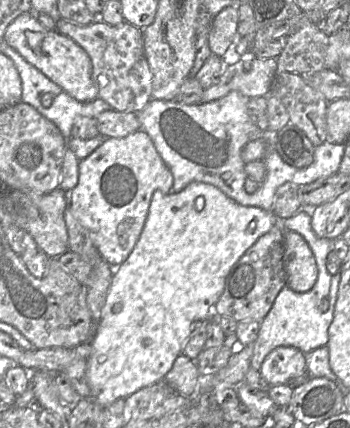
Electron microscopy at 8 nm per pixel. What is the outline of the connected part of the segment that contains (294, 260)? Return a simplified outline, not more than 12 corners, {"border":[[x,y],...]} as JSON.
{"border":[[284,231],[283,262],[287,287],[312,289],[318,277],[308,243]]}

